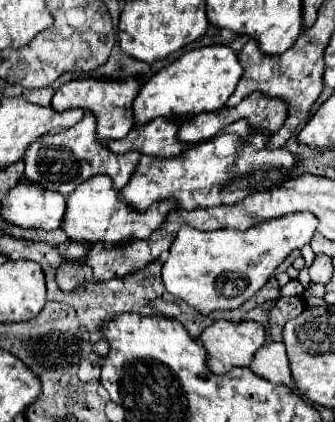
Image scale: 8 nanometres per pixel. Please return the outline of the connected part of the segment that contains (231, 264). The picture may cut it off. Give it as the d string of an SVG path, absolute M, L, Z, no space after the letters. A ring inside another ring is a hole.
M293 213L293 215L273 219L273 221L265 221L257 227L251 227L249 231L235 231L235 229L201 231L201 229L183 227L177 239L173 241L169 255L163 263L163 283L171 295L183 299L185 303L195 307L203 315L209 315L215 309L235 309L243 305L249 297L253 297L267 283L273 271L283 263L283 259L293 249L301 249L303 245L311 241L319 225L317 221L319 219L311 213Z

